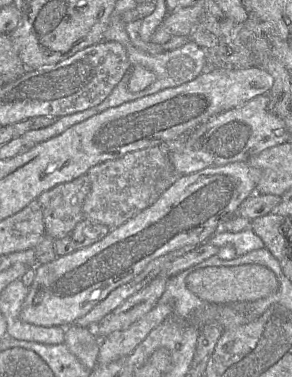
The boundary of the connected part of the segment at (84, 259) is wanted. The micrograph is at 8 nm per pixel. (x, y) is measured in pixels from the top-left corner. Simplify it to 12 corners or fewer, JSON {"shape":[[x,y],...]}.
{"shape":[[247,161],[178,176],[104,239],[37,265],[20,319],[73,325],[238,216]]}

